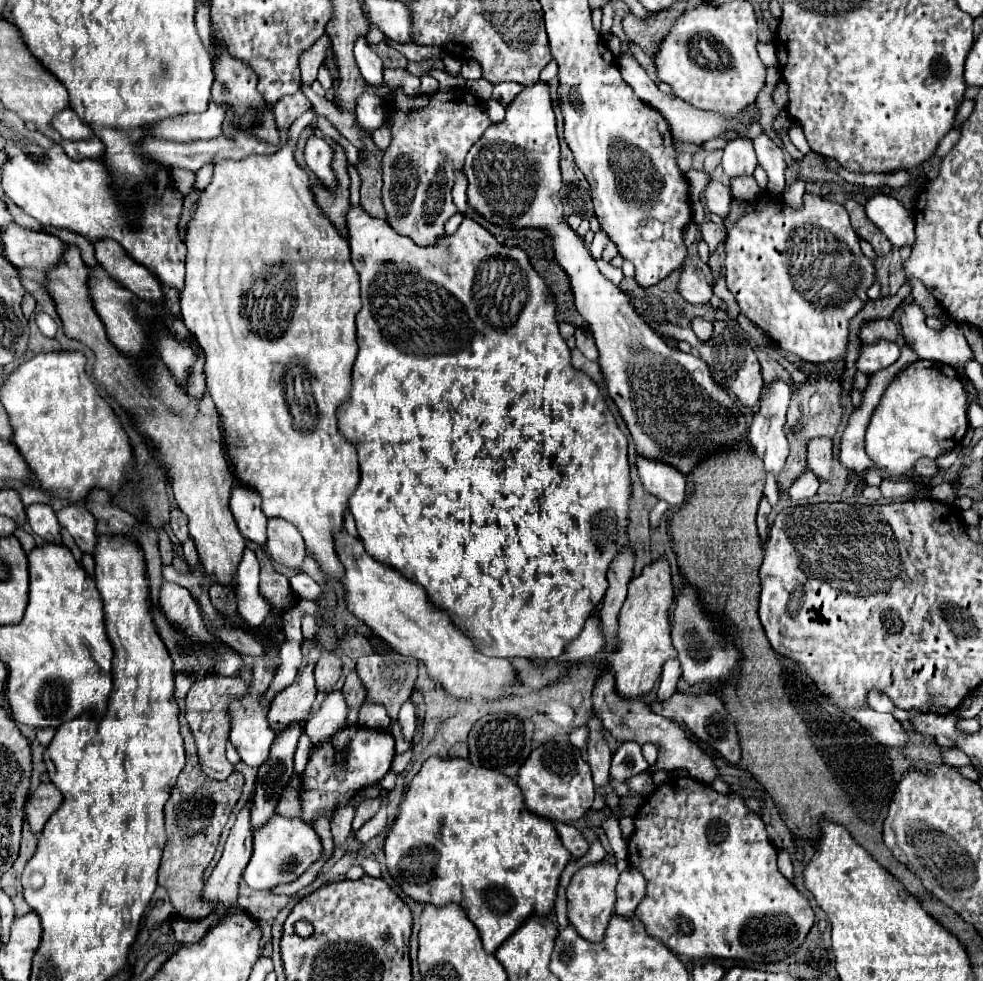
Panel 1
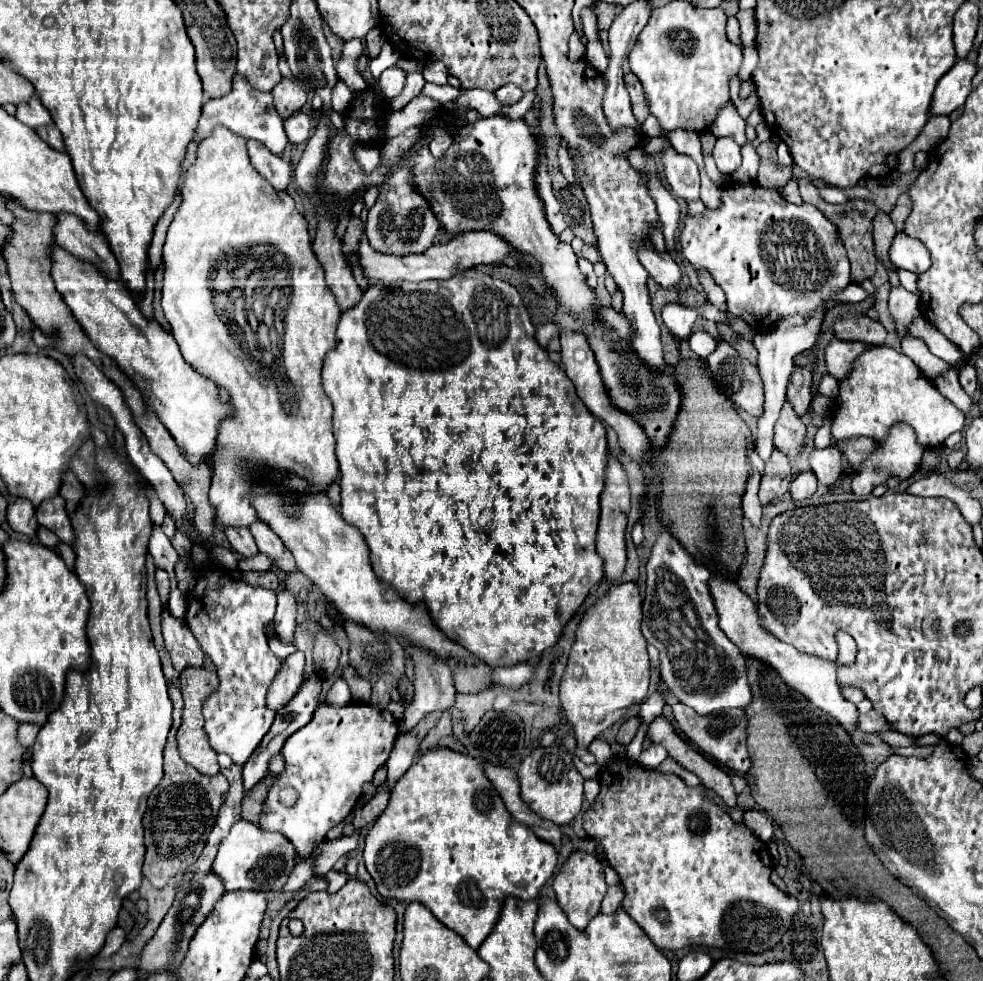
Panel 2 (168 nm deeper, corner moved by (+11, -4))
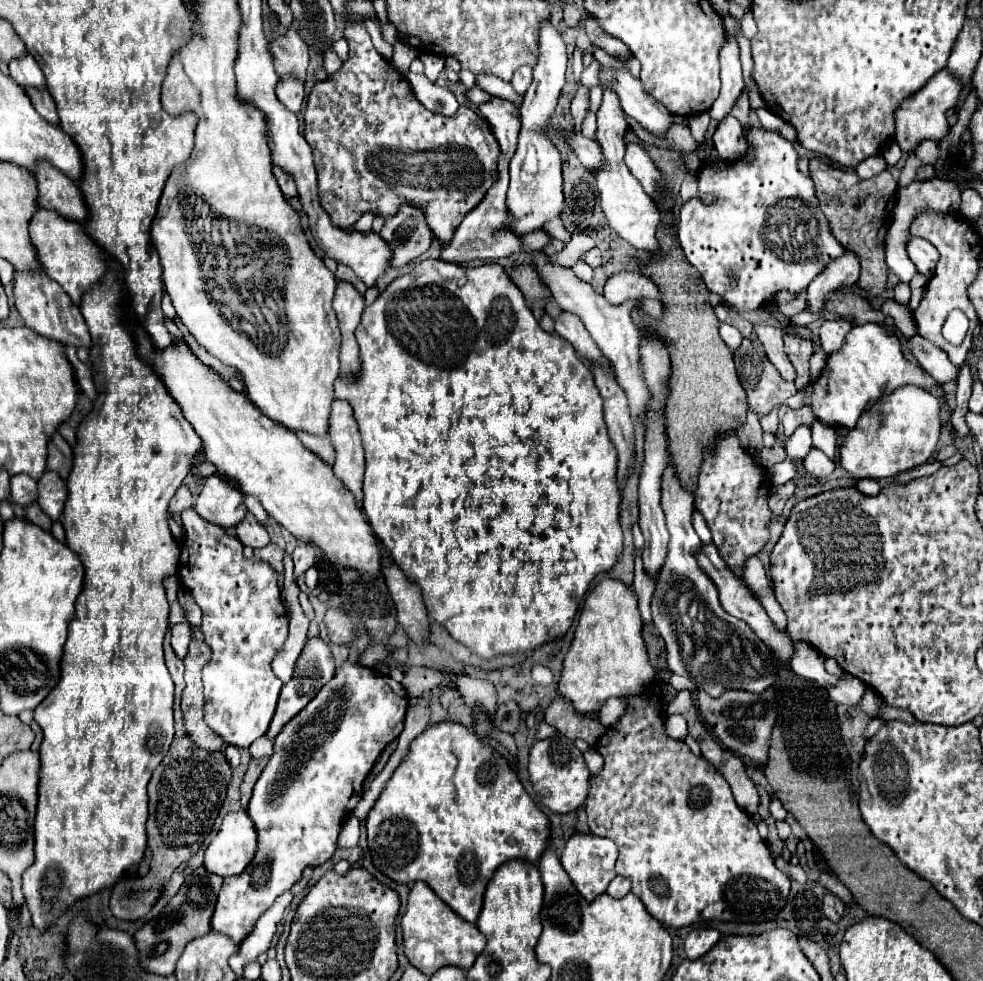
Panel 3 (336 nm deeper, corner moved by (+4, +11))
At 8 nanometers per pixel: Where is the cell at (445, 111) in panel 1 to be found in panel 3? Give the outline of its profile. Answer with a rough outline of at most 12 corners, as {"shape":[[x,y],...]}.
{"shape":[[402,205],[380,237],[400,269],[428,251],[432,233],[418,207]]}

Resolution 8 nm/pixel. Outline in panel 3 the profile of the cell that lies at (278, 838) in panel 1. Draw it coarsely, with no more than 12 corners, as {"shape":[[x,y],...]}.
{"shape":[[228,813],[204,855],[204,869],[232,877],[256,849],[254,823]]}

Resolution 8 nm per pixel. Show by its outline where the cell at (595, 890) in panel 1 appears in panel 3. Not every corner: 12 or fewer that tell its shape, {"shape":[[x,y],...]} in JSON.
{"shape":[[574,833],[562,865],[586,901],[616,877],[612,839]]}

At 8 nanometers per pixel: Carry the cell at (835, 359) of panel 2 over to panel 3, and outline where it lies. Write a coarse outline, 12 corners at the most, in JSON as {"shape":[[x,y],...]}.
{"shape":[[824,321],[820,327],[820,343],[826,353],[844,345],[852,323]]}

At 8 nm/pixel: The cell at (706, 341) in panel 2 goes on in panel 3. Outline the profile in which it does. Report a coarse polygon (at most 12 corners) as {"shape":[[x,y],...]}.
{"shape":[[720,325],[722,341],[736,351],[742,333],[732,325]]}

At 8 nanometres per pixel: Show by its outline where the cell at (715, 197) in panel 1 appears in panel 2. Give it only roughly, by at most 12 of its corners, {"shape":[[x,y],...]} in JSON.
{"shape":[[673,148],[661,152],[665,180],[685,202],[701,200],[699,168]]}

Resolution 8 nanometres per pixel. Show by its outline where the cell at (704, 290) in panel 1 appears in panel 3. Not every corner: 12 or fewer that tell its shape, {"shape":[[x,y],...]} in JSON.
{"shape":[[604,91],[590,169],[608,225],[658,251],[660,211],[624,163],[628,123]]}

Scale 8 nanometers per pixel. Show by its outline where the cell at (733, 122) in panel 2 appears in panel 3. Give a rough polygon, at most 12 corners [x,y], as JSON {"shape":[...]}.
{"shape":[[732,37],[720,47],[720,97],[712,119],[728,115],[744,89],[740,47]]}

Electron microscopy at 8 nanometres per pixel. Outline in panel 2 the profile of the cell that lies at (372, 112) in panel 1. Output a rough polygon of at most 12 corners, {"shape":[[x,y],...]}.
{"shape":[[339,80],[333,88],[333,110],[343,116],[353,102],[351,90]]}

